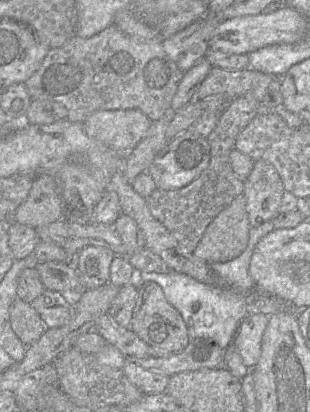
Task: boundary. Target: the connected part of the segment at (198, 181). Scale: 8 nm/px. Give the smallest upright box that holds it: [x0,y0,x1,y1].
[147,94,257,254]

